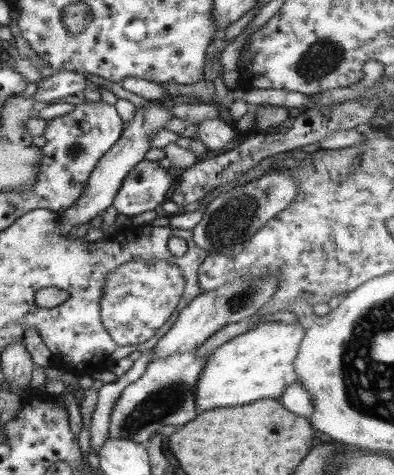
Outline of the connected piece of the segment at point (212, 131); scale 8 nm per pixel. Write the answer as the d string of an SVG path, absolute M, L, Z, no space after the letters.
M207 117L194 123L197 128L195 138L201 140L209 152L215 152L220 148L223 148L225 152L225 146L233 142L233 138L239 133L235 133L236 130L233 130L233 126L229 126L223 117Z

